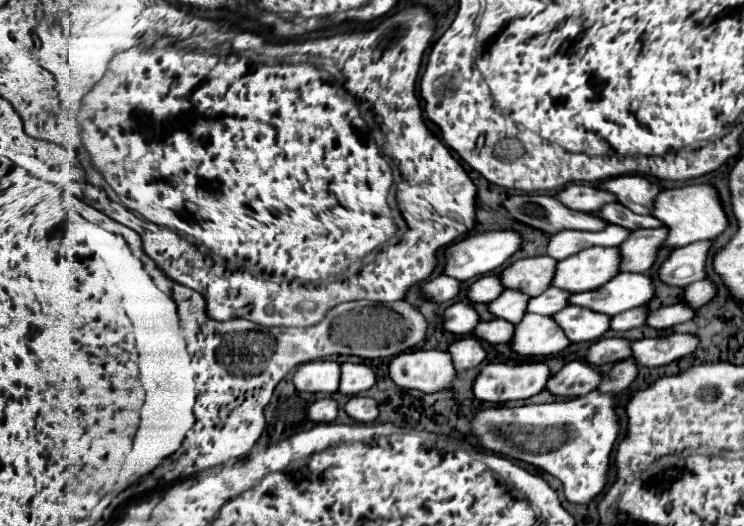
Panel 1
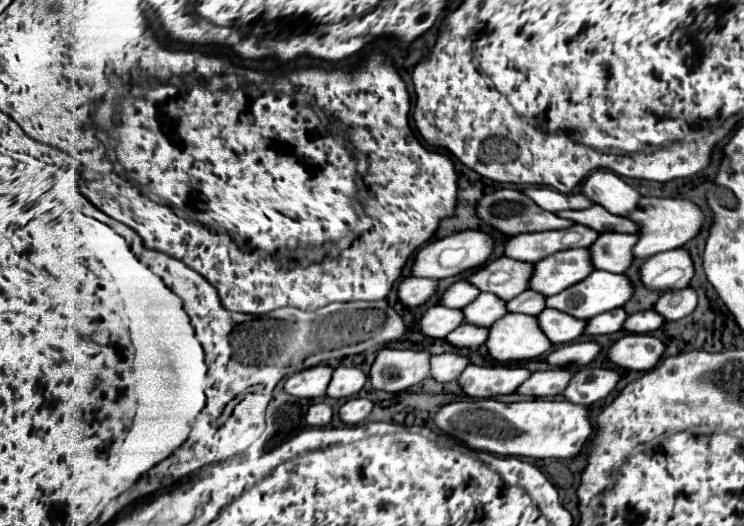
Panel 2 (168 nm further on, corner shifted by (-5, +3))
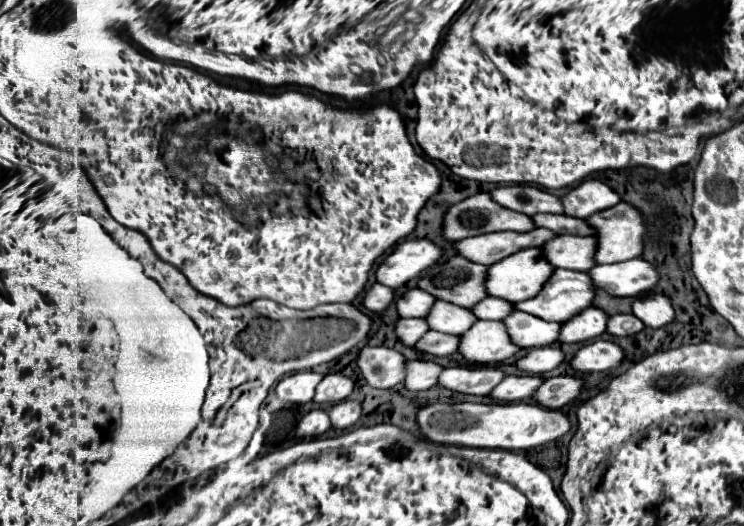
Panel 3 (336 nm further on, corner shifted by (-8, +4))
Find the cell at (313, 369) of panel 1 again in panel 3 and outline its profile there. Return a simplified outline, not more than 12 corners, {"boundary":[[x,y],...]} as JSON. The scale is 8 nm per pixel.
{"boundary":[[296,372],[282,378],[276,396],[306,404],[314,398],[324,376]]}

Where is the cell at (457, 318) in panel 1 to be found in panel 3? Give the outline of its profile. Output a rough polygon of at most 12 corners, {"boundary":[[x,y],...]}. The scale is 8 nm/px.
{"boundary":[[404,318],[396,324],[396,336],[414,346],[430,326],[424,318]]}

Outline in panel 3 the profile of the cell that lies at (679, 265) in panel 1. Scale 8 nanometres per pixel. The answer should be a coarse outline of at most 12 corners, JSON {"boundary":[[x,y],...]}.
{"boundary":[[642,258],[600,264],[588,274],[614,296],[640,296],[660,282]]}

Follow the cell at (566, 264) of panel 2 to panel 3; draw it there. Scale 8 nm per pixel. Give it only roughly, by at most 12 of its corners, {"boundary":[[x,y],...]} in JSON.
{"boundary":[[540,248],[488,268],[488,294],[538,296],[558,268]]}

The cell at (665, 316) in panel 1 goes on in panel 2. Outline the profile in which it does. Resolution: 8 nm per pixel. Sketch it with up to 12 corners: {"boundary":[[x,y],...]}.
{"boundary":[[653,309],[625,319],[627,333],[651,333],[663,327]]}

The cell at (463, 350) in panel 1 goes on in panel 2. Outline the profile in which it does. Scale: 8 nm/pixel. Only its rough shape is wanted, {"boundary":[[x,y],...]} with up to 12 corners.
{"boundary":[[457,353],[431,357],[431,377],[453,381],[469,365]]}

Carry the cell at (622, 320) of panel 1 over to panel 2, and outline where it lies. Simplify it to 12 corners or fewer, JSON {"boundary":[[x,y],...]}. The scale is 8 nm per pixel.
{"boundary":[[623,309],[599,313],[587,321],[583,335],[607,335],[623,327]]}

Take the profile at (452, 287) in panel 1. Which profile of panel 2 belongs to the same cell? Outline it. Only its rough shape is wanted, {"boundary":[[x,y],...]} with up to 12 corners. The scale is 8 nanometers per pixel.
{"boundary":[[407,277],[397,297],[407,307],[419,307],[435,295],[437,279]]}

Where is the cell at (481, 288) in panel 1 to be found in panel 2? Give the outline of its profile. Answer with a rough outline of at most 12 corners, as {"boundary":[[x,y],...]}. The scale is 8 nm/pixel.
{"boundary":[[457,281],[441,295],[439,305],[461,309],[479,295],[477,287]]}

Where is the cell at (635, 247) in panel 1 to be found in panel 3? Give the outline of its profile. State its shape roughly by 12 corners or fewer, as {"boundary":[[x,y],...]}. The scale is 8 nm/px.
{"boundary":[[558,236],[544,258],[558,268],[588,272],[596,236]]}

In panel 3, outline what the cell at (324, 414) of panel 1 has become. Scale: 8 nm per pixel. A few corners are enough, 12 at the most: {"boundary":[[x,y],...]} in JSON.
{"boundary":[[322,408],[310,410],[296,426],[298,438],[314,438],[330,428]]}

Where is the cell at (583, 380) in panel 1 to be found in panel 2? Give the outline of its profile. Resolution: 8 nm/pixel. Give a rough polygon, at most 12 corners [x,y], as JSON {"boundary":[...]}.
{"boundary":[[567,369],[537,371],[515,393],[557,397],[571,379]]}

